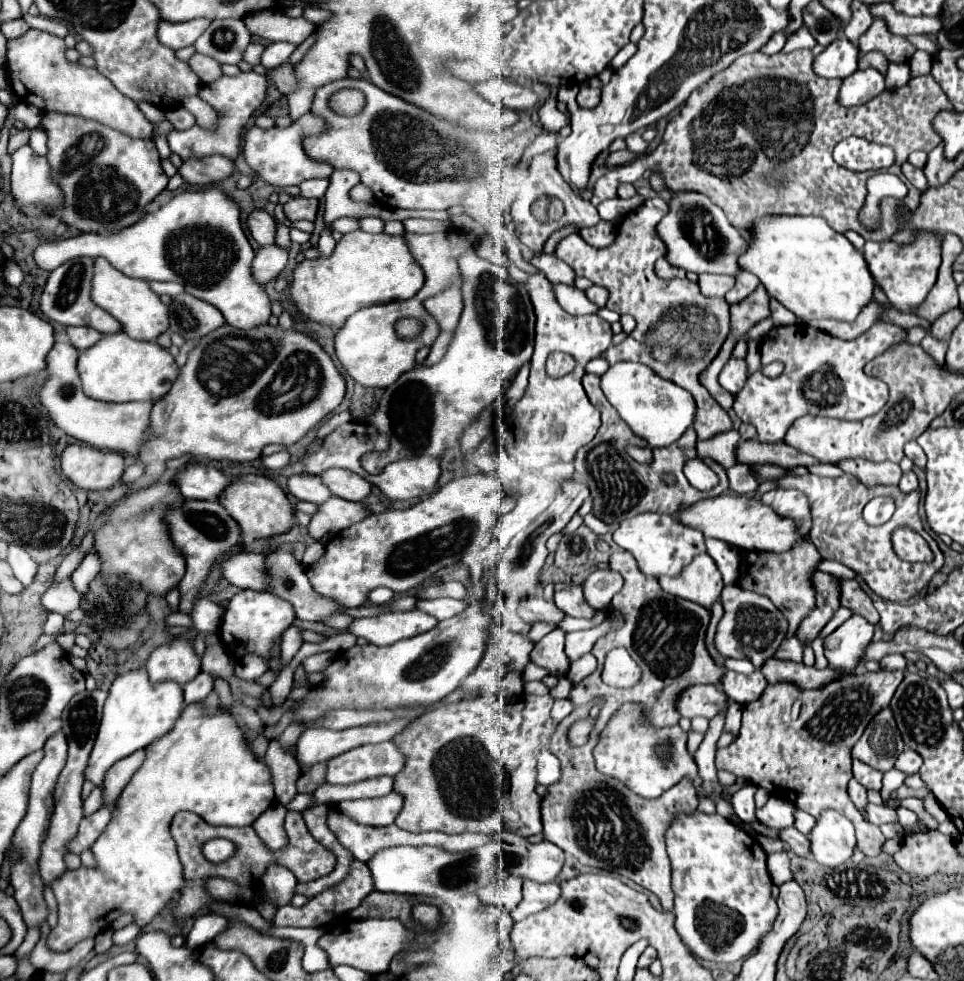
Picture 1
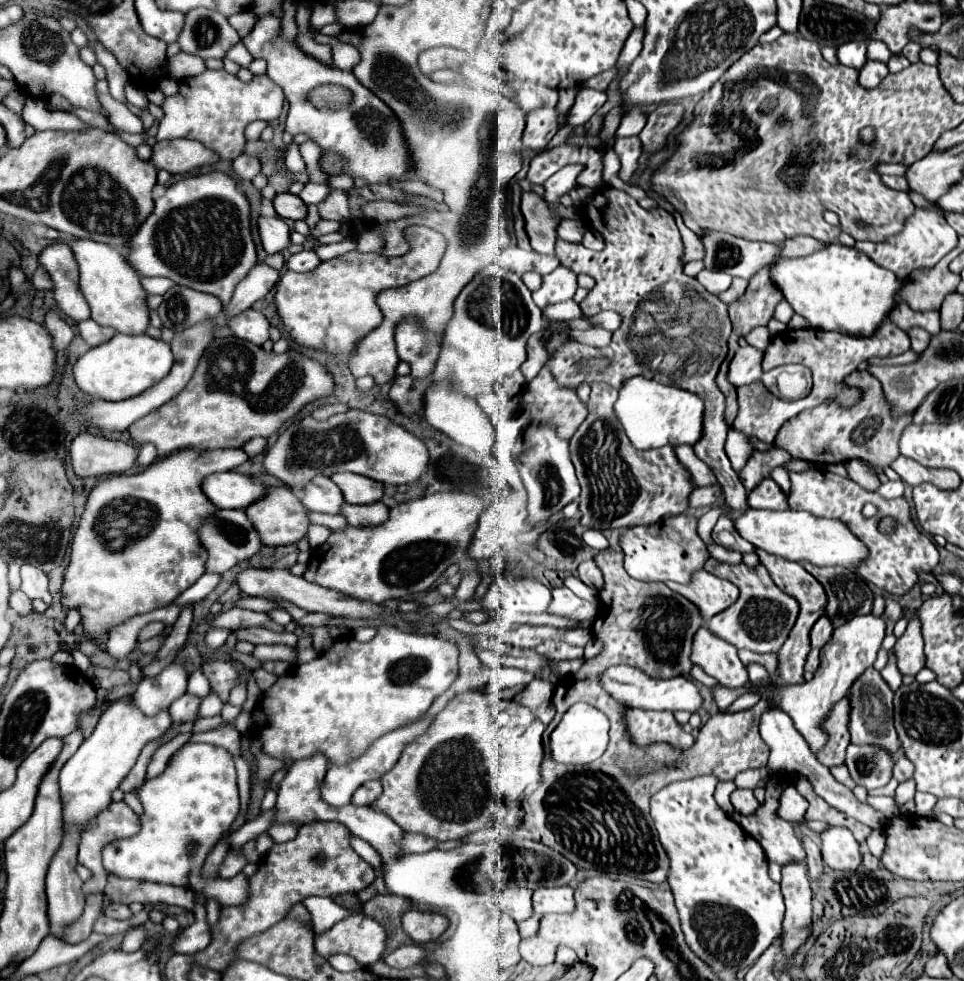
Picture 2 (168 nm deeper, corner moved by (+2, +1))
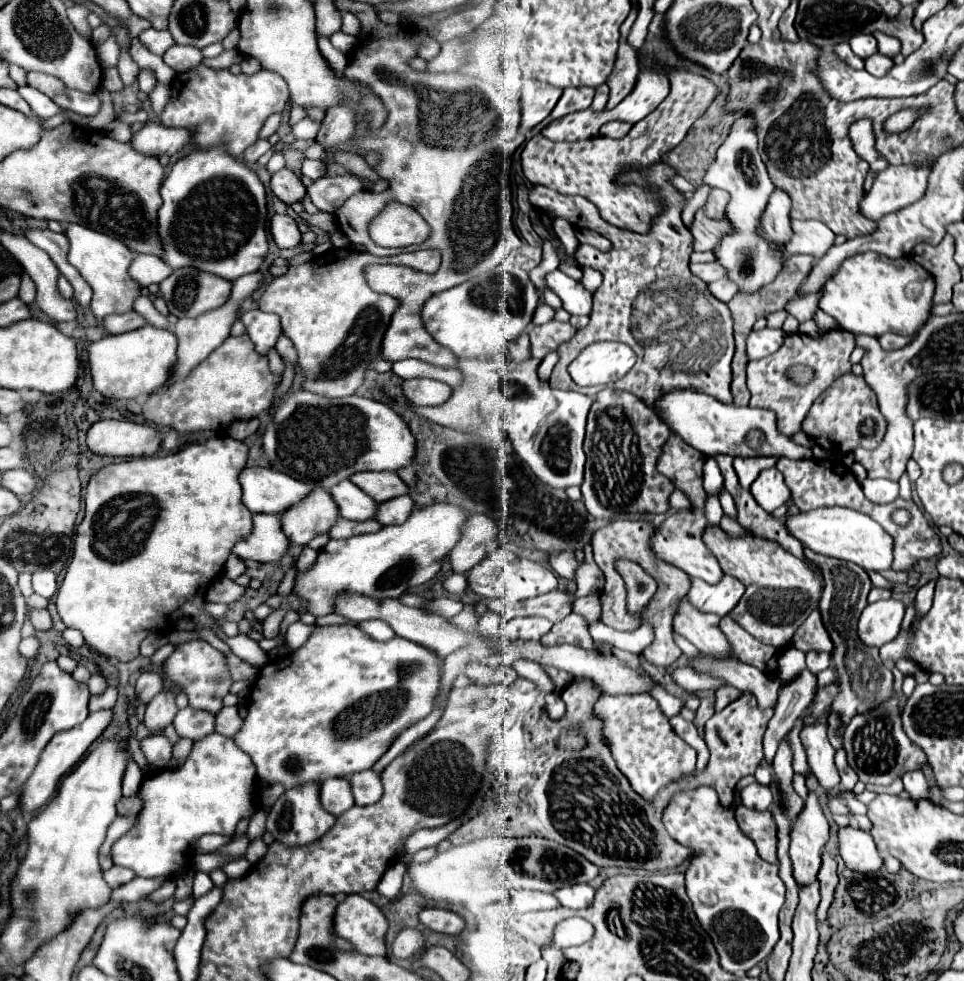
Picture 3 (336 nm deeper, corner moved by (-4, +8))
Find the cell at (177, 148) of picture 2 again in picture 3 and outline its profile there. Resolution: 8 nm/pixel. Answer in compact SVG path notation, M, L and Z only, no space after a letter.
M146 122L138 132L132 134L130 146L146 156L172 156L190 140L190 132L182 128L166 128L156 122Z

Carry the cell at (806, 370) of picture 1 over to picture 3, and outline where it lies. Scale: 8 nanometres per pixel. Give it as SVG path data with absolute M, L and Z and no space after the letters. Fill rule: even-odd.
M846 330L826 332L822 338L812 338L806 334L788 334L784 344L770 356L748 362L748 390L752 394L752 408L770 408L778 416L778 428L788 436L802 430L802 422L814 404L814 400L842 374L850 372L850 354L854 350L854 334ZM794 364L804 364L814 370L814 378L800 386L788 378L788 368Z

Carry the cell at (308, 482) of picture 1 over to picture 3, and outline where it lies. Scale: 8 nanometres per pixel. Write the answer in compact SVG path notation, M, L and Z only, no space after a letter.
M350 480L338 482L334 488L330 488L330 494L334 494L334 500L340 508L342 518L348 518L354 522L366 522L376 518L378 502L372 500L358 486L354 486Z

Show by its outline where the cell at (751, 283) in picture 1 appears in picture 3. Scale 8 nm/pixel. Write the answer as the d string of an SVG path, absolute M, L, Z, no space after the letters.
M726 278L724 280L716 280L716 282L710 282L708 288L710 288L710 294L714 298L718 298L720 302L728 302L736 294L734 284L730 284L730 280L726 280Z

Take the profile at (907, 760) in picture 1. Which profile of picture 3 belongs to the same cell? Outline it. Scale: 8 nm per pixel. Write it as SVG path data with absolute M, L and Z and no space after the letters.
M908 772L906 776L902 776L902 782L904 782L904 790L910 794L910 798L920 800L920 798L928 796L930 788L928 788L928 782L922 772Z

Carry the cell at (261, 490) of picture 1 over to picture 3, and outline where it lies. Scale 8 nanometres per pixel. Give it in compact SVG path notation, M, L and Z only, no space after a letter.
M316 488L310 496L306 496L306 500L302 500L302 504L296 504L290 512L280 516L288 540L300 546L306 546L312 538L326 534L338 518L340 510L334 498L322 488Z

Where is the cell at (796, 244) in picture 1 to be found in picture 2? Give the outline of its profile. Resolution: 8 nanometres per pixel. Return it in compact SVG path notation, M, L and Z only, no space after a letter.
M828 243L824 249L804 257L778 255L770 269L770 279L794 313L802 315L810 327L848 335L872 335L894 307L896 291L902 287L892 271L878 267L862 251L840 243Z

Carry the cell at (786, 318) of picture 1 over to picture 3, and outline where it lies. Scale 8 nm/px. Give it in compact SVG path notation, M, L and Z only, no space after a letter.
M814 292L814 294L808 294L808 296L794 296L790 300L790 304L786 304L786 312L796 316L798 322L806 322L806 320L812 320L816 310L818 310L818 298L820 292Z

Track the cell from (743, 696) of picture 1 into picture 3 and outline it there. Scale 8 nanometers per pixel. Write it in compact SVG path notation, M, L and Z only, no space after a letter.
M684 596L674 616L674 630L684 638L688 638L704 654L728 656L732 654L732 648L726 636L720 632L718 622L720 622L718 616L696 610L690 604L690 600Z

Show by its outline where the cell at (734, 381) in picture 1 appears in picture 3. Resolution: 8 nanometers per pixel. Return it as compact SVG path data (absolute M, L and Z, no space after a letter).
M764 328L764 330L752 332L748 336L748 360L758 360L774 354L782 346L784 336L786 334L776 328Z

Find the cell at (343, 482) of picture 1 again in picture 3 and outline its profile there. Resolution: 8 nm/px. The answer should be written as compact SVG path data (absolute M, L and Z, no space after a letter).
M358 472L350 480L378 504L408 494L408 486L396 472Z

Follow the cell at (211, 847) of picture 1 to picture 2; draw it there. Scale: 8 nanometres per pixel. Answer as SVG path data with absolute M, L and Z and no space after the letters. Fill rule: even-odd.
M184 743L170 757L162 775L144 781L138 789L138 799L144 807L140 831L132 837L116 839L102 849L102 863L108 873L162 885L178 885L206 899L214 899L224 907L248 901L250 885L243 873L231 879L202 875L208 853L240 813L236 769L226 749L210 743ZM194 841L198 847L194 855L188 857L186 847Z

